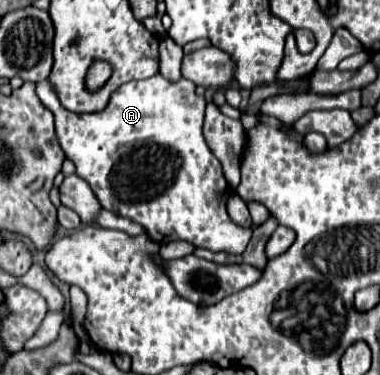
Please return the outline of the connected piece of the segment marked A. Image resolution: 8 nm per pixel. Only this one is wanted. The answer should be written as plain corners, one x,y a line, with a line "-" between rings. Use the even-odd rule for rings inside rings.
146,79
126,83
112,93
110,105
98,113
74,113
64,109
48,81
40,81
36,85
36,93
54,113
56,137
64,155
76,165
76,175
90,183
104,209
140,223
160,245
184,239
210,251
242,253
246,249
252,229
240,227
228,217
226,203
230,197
230,185
224,183
222,165
202,137
206,99
190,89
190,81
180,79
178,83
170,83
168,79

